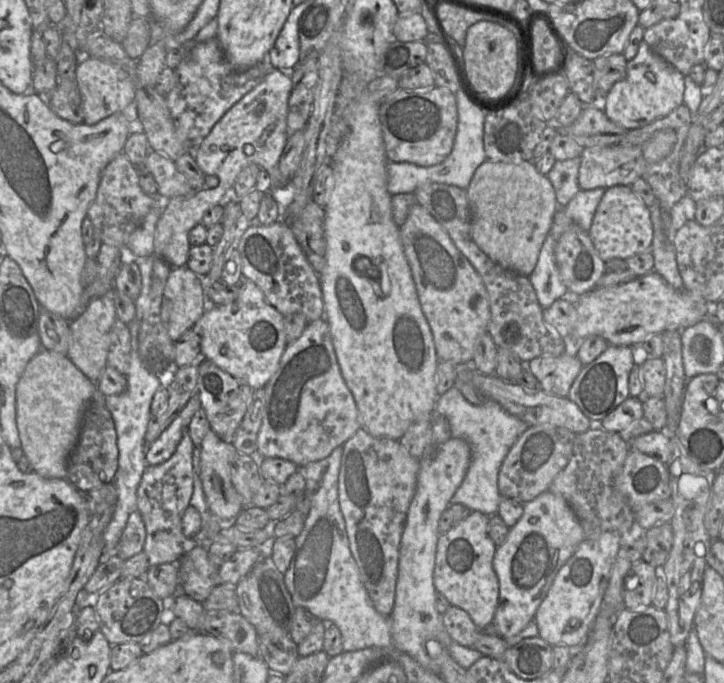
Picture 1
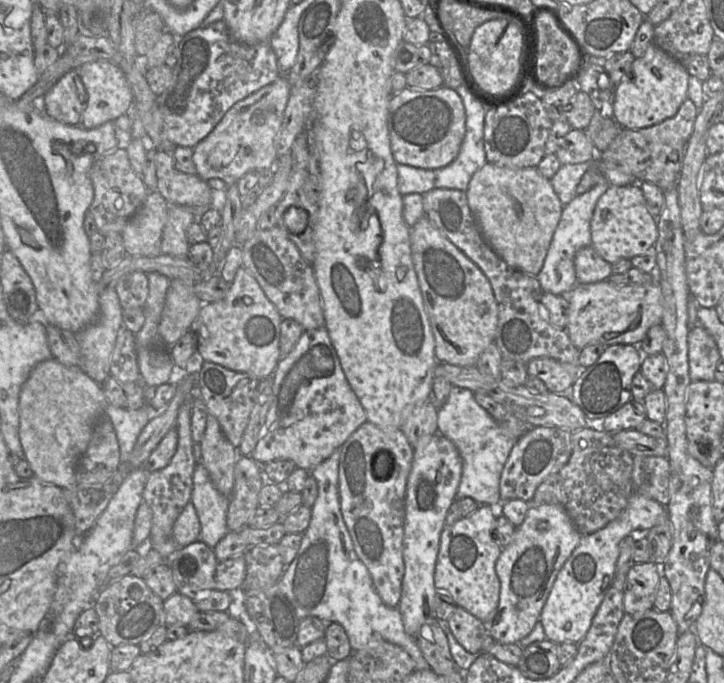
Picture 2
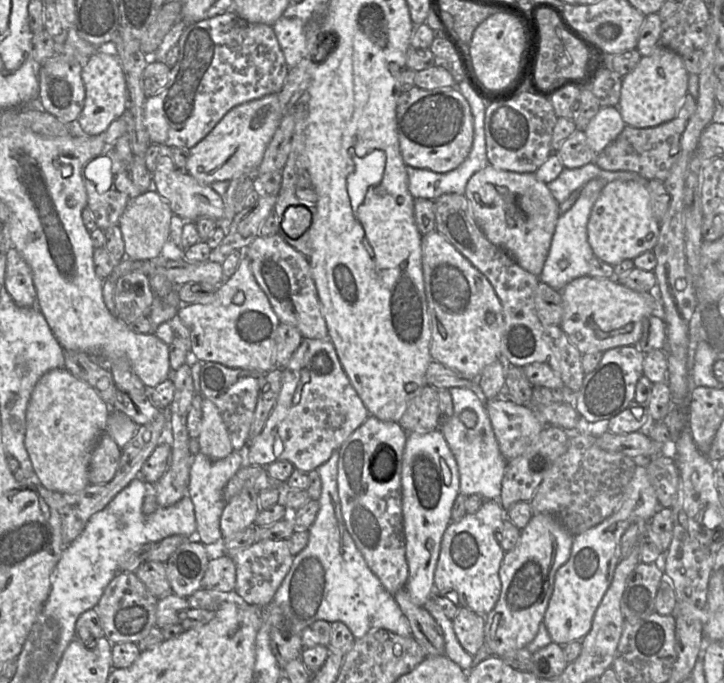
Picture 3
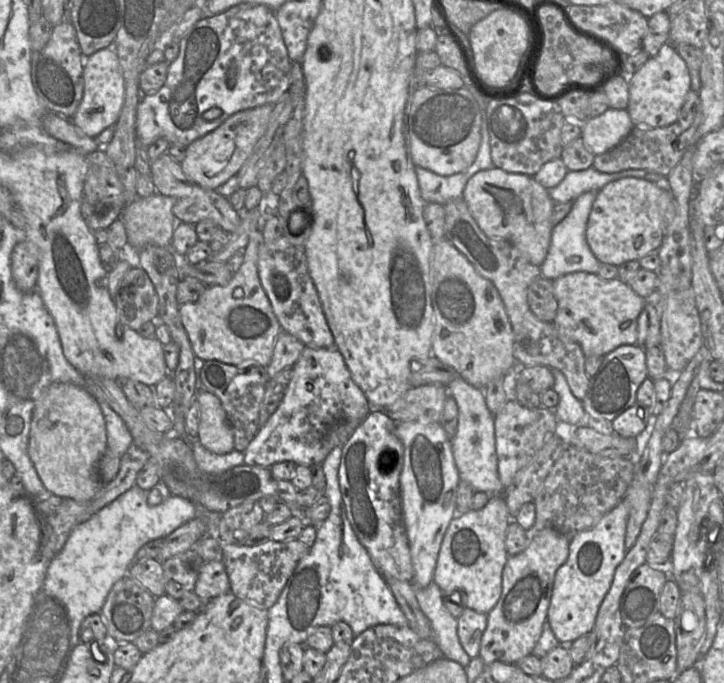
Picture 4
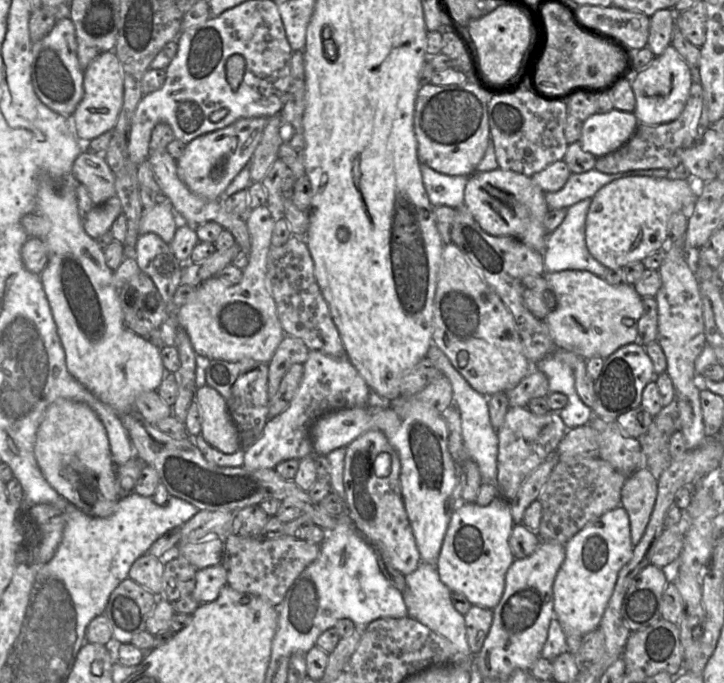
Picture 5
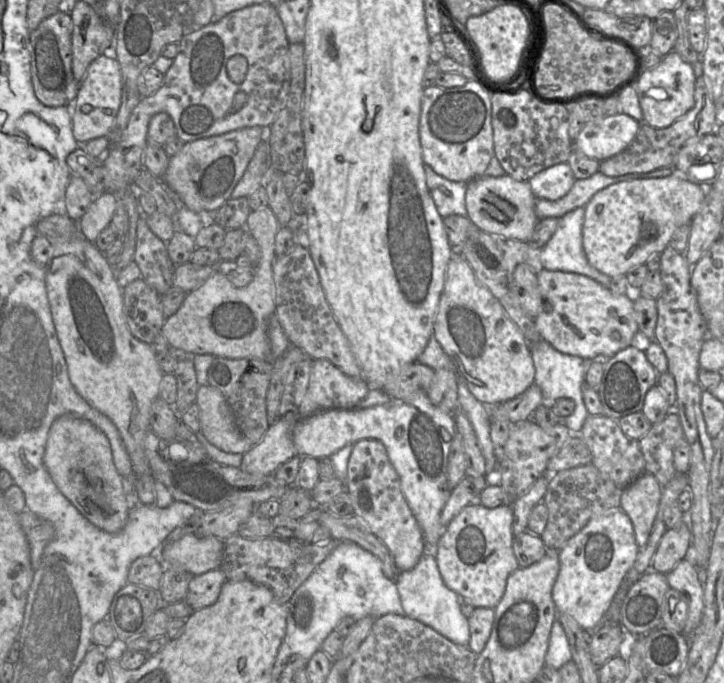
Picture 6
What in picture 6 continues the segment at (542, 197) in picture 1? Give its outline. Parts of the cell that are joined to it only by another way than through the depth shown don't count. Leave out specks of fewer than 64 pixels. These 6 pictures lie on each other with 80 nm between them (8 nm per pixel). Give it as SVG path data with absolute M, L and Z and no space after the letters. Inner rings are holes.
M507 174L499 177L483 175L468 182L465 201L467 217L479 229L494 236L503 236L510 239L531 242L535 226L539 219L535 214L536 197L527 181L515 180Z

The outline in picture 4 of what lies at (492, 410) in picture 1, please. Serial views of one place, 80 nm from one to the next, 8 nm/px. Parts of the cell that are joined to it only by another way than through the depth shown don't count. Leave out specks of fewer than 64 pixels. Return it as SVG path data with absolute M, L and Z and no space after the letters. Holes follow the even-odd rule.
M458 375L446 387L458 407L457 431L450 443L460 481L470 484L475 492L502 495L504 487L498 475L494 415L487 407L483 389L472 386Z

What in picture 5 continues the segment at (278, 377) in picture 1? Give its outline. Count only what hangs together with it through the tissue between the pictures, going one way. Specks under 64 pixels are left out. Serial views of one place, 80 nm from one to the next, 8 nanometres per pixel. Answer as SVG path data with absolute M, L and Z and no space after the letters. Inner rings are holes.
M309 350L303 364L303 377L289 407L264 426L260 439L244 450L243 466L256 470L274 469L282 461L315 455L310 436L313 423L327 413L365 407L370 395L370 388L350 361L345 358L333 358L319 351Z

